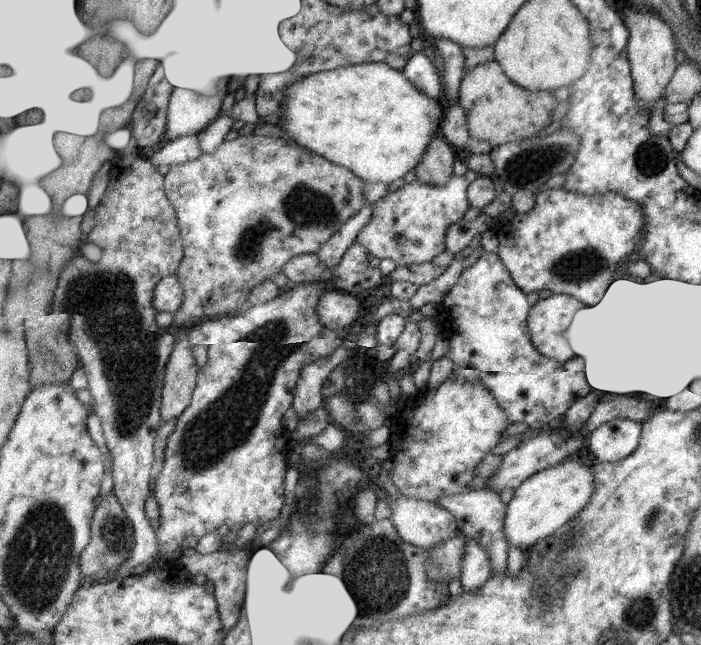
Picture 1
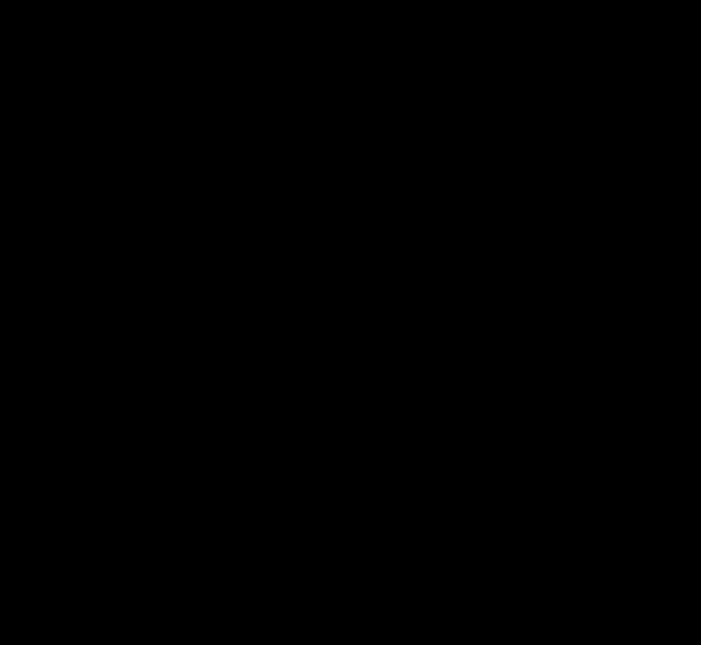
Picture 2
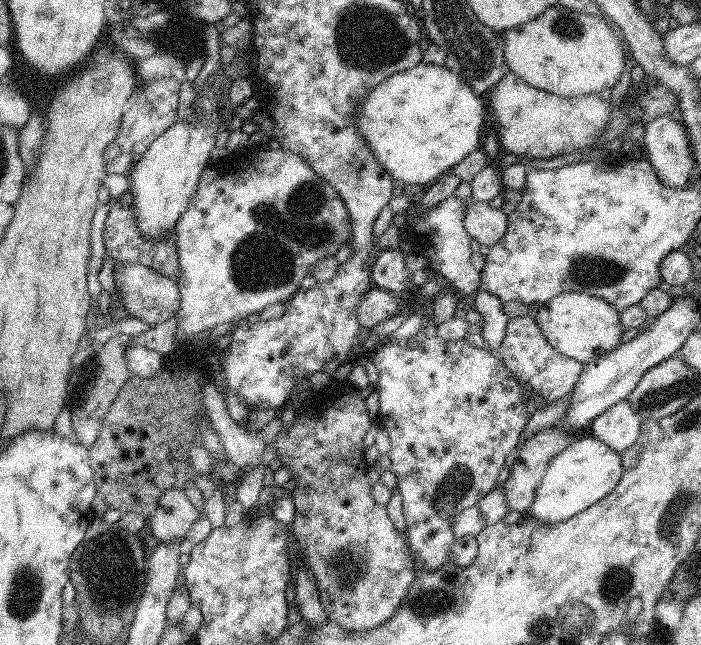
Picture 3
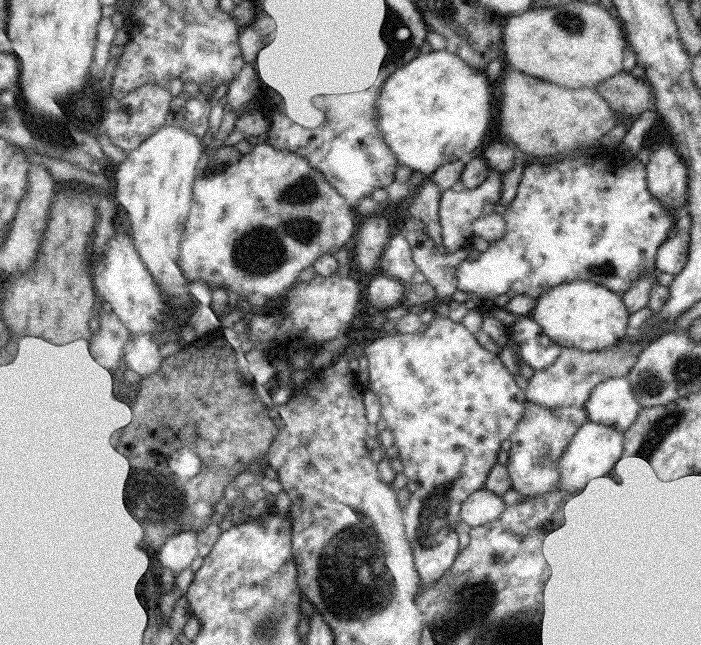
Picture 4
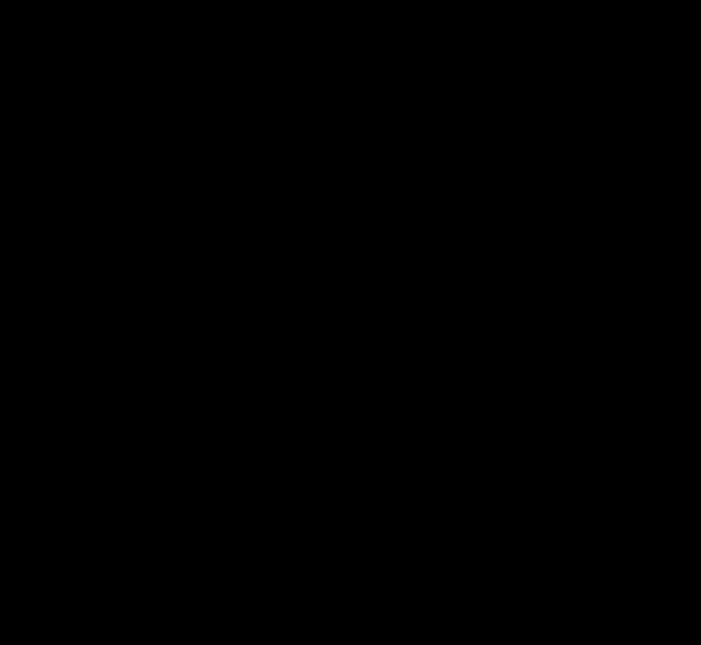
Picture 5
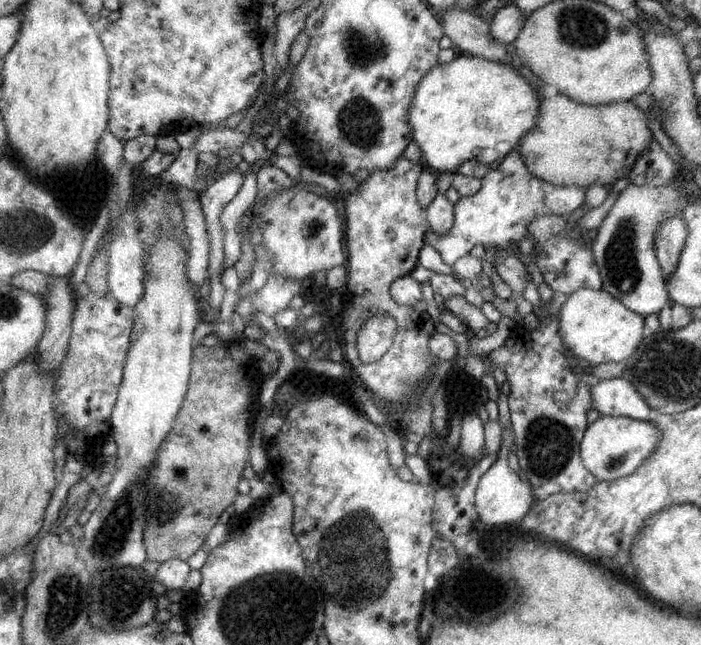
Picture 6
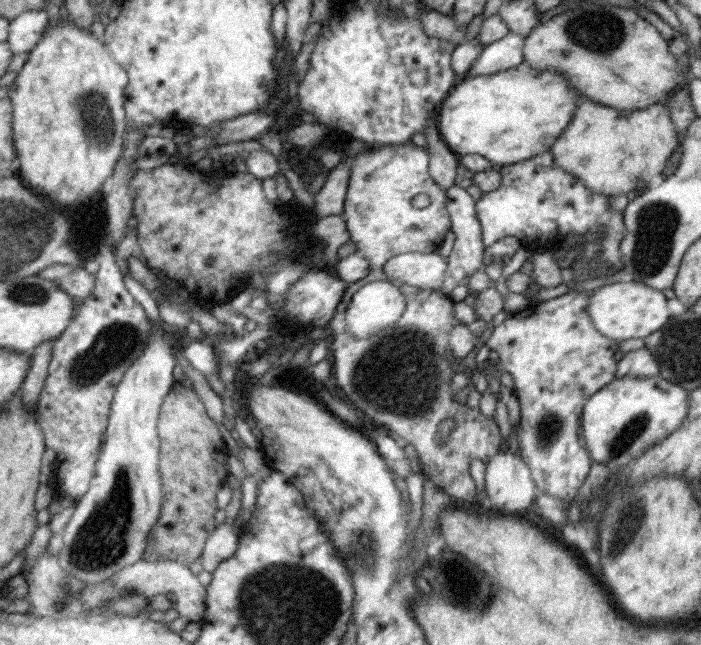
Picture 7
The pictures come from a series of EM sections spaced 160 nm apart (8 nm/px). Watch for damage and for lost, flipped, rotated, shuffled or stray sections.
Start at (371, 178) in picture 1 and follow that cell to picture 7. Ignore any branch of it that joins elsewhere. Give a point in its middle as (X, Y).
(503, 117)

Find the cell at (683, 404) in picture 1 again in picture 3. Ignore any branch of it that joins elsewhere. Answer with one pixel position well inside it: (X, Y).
(698, 350)

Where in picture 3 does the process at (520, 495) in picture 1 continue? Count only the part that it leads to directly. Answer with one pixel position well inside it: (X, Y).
(586, 472)

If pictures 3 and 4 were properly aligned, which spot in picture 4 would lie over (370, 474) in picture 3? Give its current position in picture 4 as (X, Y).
(364, 465)

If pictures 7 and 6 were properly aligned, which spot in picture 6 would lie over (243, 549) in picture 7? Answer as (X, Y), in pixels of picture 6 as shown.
(232, 552)

